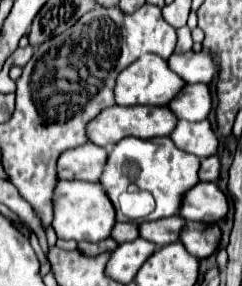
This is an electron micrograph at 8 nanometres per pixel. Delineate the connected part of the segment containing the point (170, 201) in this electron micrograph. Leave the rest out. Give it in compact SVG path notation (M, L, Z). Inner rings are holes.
M133 136L127 140L121 140L109 154L107 168L101 176L101 184L107 190L107 196L111 196L111 202L115 208L119 206L119 194L129 188L129 184L137 184L141 190L151 192L155 198L155 210L151 212L149 218L145 220L159 220L159 218L169 218L175 216L181 208L181 200L189 188L193 188L199 182L199 166L201 160L189 152L179 150L169 136L165 138L151 138L151 140L135 140ZM129 164L137 164L137 174L129 176L127 168Z

